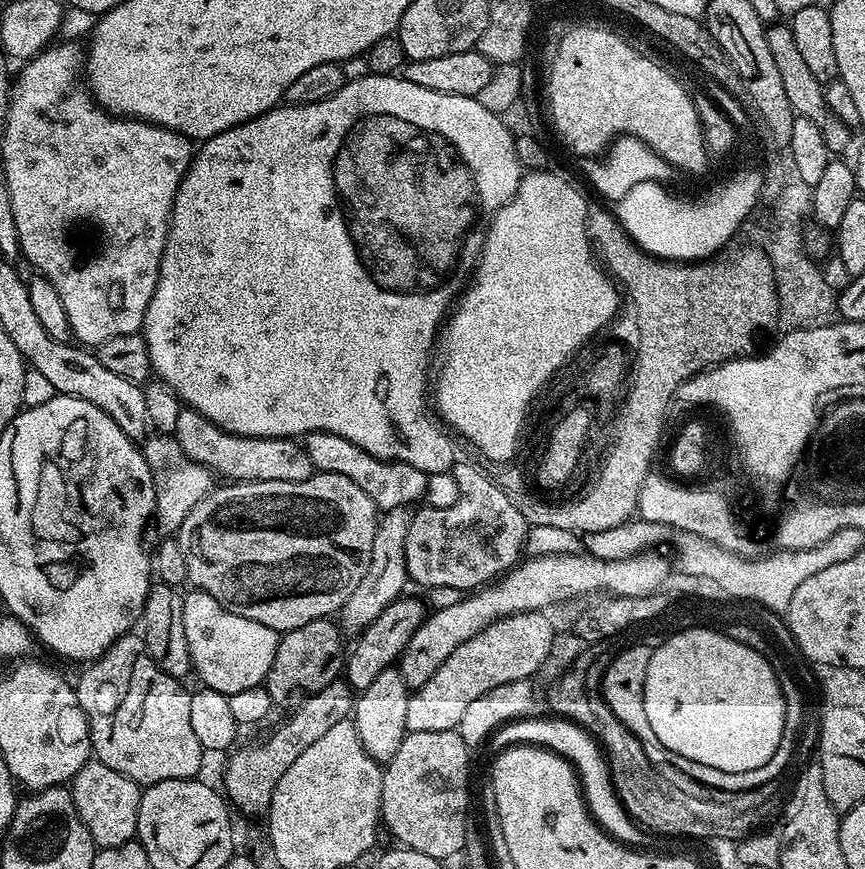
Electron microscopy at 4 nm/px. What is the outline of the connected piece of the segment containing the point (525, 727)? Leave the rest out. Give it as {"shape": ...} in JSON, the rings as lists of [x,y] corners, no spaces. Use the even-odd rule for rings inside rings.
{"shape":[[[545,717],[522,718],[518,721],[510,722],[493,733],[490,744],[493,744],[496,750],[527,744],[546,748],[563,757],[577,773],[577,779],[581,784],[581,792],[584,795],[585,804],[592,815],[592,819],[608,835],[620,843],[629,846],[645,845],[642,843],[645,842],[647,833],[628,816],[624,807],[622,807],[615,784],[610,776],[609,764],[600,744],[590,735],[589,731],[579,726],[579,724],[565,720],[564,717]]]}

